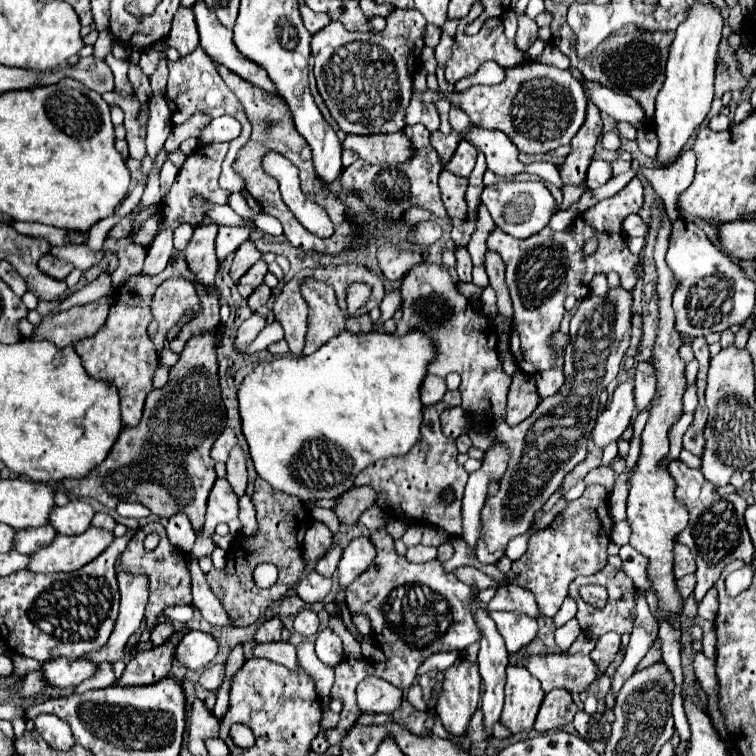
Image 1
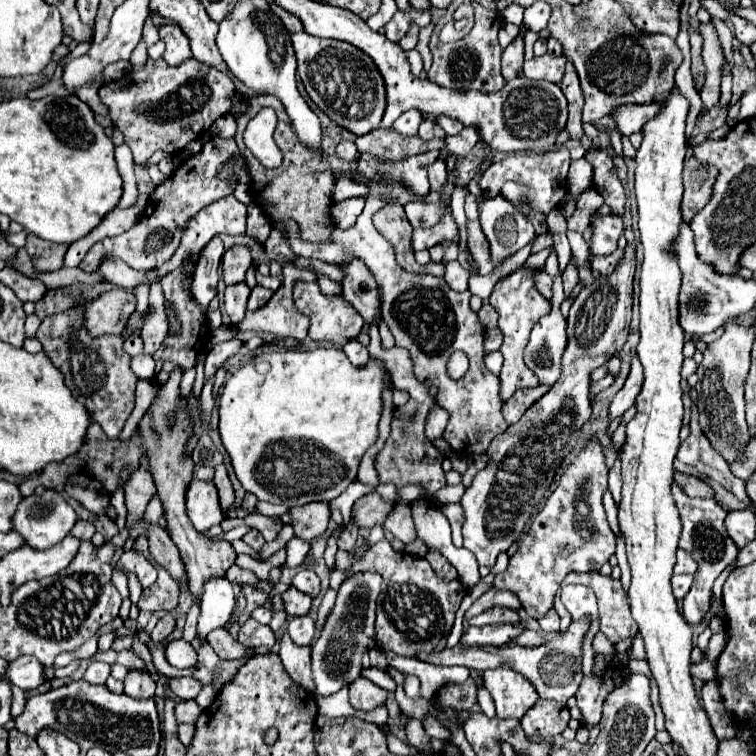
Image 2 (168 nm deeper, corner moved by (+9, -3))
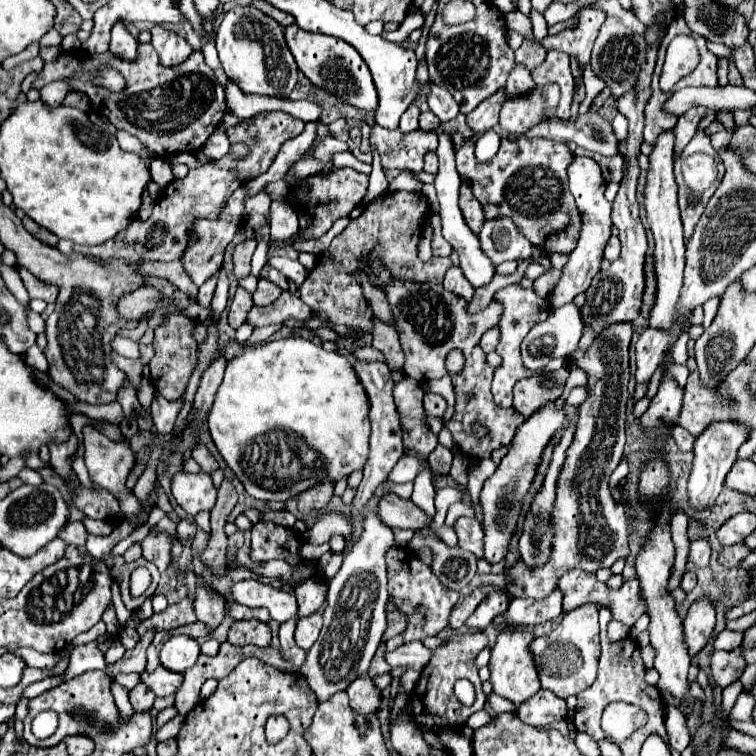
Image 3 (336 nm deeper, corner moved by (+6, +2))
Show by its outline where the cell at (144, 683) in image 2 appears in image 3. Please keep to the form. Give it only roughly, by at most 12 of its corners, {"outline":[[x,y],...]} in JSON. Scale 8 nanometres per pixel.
{"outline":[[136,684],[130,690],[130,704],[140,712],[150,710],[156,696]]}

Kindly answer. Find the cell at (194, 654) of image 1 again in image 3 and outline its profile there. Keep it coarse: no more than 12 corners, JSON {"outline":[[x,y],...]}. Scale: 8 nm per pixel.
{"outline":[[184,634],[170,636],[160,662],[174,672],[194,666],[200,644]]}

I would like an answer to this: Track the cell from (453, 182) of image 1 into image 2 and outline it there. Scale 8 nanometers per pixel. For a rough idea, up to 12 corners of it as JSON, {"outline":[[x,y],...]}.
{"outline":[[437,159],[429,167],[431,189],[441,191],[447,185],[447,165]]}

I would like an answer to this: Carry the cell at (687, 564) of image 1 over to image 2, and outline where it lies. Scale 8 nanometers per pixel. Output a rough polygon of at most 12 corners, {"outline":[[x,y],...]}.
{"outline":[[677,549],[675,573],[695,573],[697,561]]}

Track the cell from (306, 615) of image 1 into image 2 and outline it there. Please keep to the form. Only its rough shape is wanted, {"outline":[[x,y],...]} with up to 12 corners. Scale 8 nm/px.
{"outline":[[309,615],[289,621],[295,645],[309,647],[315,639],[315,621]]}

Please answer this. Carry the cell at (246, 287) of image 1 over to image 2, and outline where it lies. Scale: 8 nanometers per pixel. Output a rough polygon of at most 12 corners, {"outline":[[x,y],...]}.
{"outline":[[245,283],[227,287],[225,311],[231,325],[245,317],[251,289]]}

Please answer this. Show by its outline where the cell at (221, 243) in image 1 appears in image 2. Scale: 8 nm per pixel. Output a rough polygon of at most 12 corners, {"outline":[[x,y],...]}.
{"outline":[[221,239],[201,251],[193,299],[207,307],[217,295]]}

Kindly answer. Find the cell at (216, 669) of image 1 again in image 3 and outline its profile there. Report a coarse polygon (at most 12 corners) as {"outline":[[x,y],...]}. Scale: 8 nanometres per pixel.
{"outline":[[164,666],[142,680],[156,696],[176,694],[184,676]]}

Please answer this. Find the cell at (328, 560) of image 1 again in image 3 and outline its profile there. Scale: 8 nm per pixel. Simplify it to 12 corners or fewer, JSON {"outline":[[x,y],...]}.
{"outline":[[306,578],[296,588],[298,616],[314,614],[326,600],[328,584]]}

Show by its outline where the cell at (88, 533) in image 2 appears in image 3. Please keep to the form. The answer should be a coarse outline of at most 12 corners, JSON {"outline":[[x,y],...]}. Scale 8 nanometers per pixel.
{"outline":[[68,522],[60,532],[66,544],[84,546],[88,530],[82,522]]}

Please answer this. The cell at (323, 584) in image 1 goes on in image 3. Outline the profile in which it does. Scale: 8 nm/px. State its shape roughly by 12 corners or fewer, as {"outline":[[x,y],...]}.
{"outline":[[242,580],[232,596],[244,606],[268,608],[272,620],[298,618],[292,590]]}

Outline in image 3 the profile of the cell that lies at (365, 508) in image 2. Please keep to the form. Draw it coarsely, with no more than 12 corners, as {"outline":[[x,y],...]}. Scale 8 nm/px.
{"outline":[[380,498],[376,514],[390,528],[420,530],[432,518],[410,500]]}

